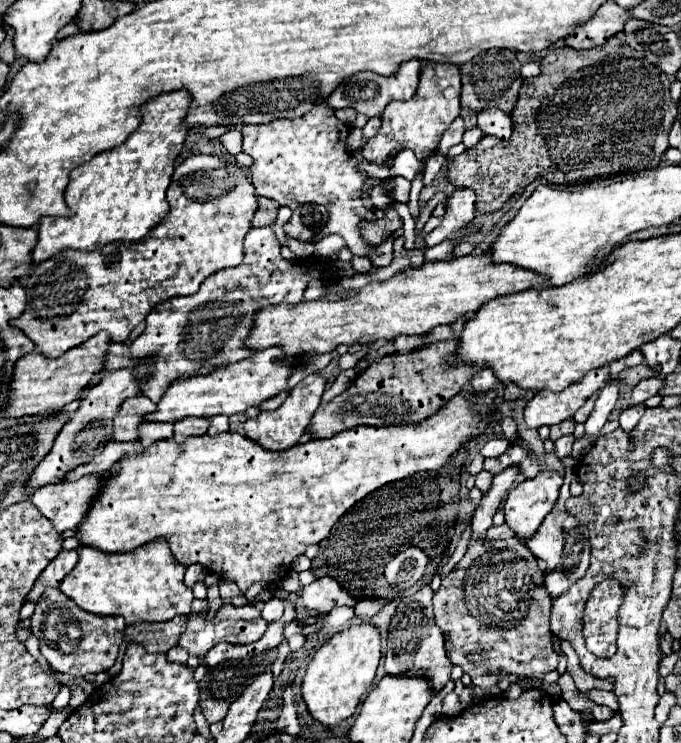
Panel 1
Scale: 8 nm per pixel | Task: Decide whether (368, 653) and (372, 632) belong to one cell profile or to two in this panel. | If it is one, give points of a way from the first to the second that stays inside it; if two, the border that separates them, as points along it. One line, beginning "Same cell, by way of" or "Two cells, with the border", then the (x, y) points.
Same cell, by way of (364, 644)

